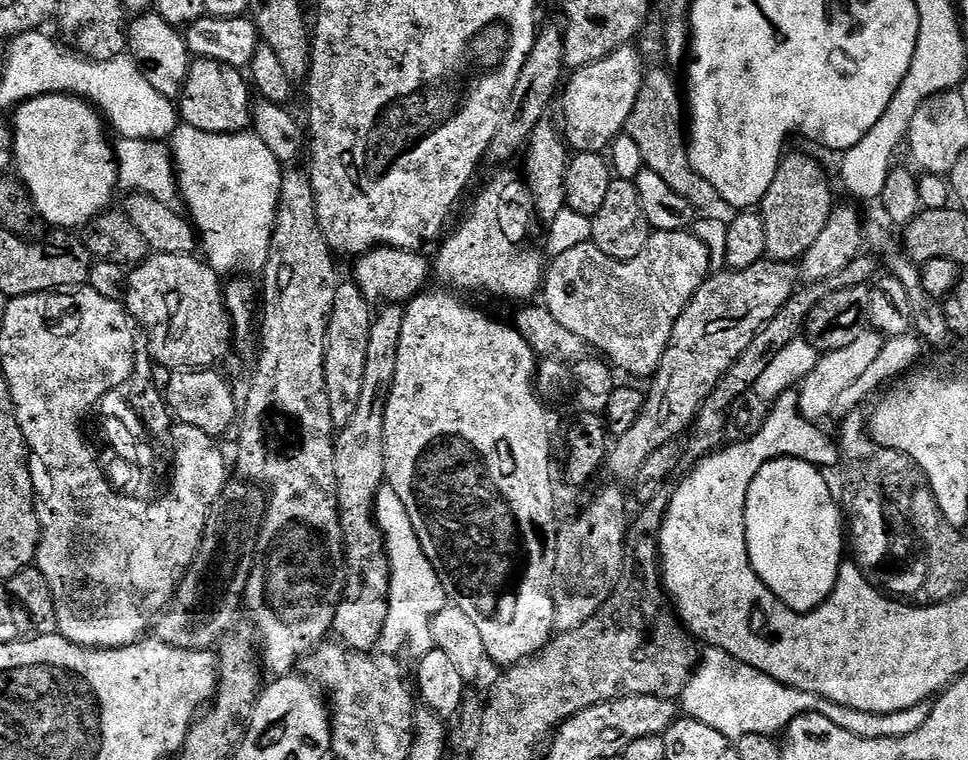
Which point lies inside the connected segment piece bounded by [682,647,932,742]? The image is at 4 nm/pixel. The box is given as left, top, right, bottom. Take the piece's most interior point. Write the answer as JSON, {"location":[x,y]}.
{"location":[737,700]}

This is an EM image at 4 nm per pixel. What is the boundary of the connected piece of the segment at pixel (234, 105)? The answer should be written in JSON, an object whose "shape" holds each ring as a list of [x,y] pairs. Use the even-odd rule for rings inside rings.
{"shape":[[[217,60],[191,61],[188,77],[178,97],[178,116],[194,130],[210,134],[243,132],[252,123],[254,92],[241,69]]]}

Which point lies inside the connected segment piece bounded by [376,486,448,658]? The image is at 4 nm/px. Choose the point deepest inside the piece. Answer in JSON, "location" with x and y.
{"location":[416,596]}

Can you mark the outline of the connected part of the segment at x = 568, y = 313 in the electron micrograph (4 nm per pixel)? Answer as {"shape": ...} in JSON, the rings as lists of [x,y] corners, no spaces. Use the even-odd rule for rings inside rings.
{"shape":[[[653,231],[652,237],[648,240],[646,250],[642,250],[642,254],[638,254],[638,258],[633,260],[615,260],[606,254],[602,254],[602,250],[598,250],[598,246],[594,243],[586,243],[576,246],[572,250],[567,250],[564,254],[558,256],[547,265],[544,274],[544,283],[542,285],[543,307],[550,310],[550,314],[554,314],[554,318],[558,318],[558,322],[562,322],[562,326],[568,327],[574,334],[578,334],[580,338],[585,340],[589,349],[595,350],[597,353],[603,354],[617,369],[621,368],[624,372],[629,372],[632,376],[645,376],[651,378],[656,374],[656,367],[662,362],[666,346],[672,337],[674,330],[674,322],[678,322],[678,318],[682,314],[682,310],[686,310],[686,306],[694,298],[694,294],[704,285],[708,279],[712,268],[712,256],[708,253],[708,248],[696,236],[691,236],[691,231],[682,232],[657,232]]]}

